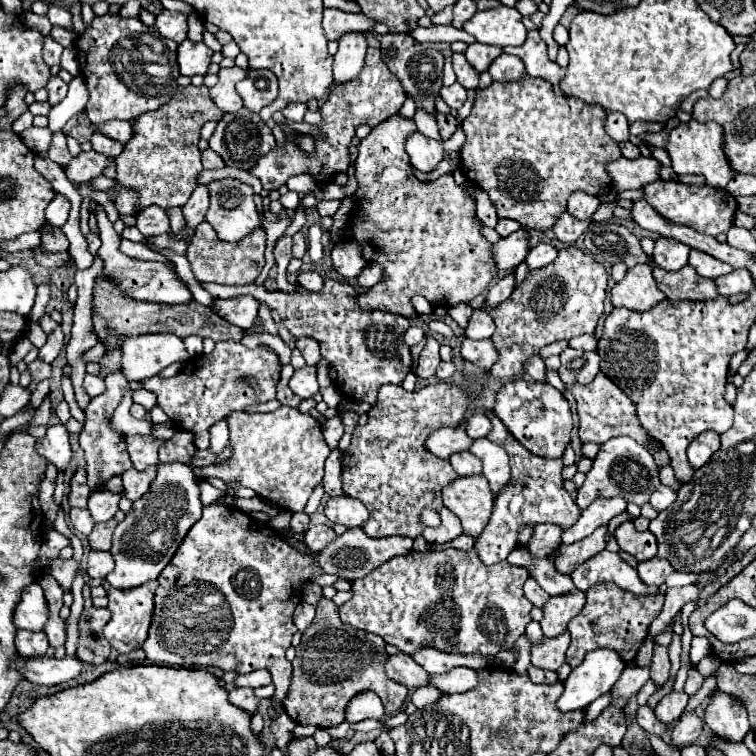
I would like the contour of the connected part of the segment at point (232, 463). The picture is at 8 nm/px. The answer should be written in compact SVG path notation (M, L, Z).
M280 407L272 413L234 411L226 417L226 423L230 429L230 459L210 467L192 465L192 457L196 453L194 435L190 431L176 431L174 437L164 441L160 447L160 463L184 463L198 479L218 477L224 483L238 483L254 489L260 497L280 509L292 513L304 511L314 487L322 481L324 459L330 453L330 447L322 437L320 421L308 413L302 415L298 409Z

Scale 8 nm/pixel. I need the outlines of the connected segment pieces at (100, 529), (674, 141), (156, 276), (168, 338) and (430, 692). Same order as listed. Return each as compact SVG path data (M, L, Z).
M110 519L110 521L104 521L104 523L96 523L92 535L88 537L90 547L98 549L98 551L110 551L114 527L116 527L116 519Z
M690 119L688 123L680 123L670 131L670 139L666 143L666 151L672 159L672 169L678 175L704 175L706 183L718 189L724 189L728 181L736 175L726 153L724 153L724 129L718 123L698 123Z
M102 205L98 207L98 227L100 227L100 239L102 239L102 247L98 251L98 255L104 259L104 275L112 275L118 285L134 299L138 301L154 301L154 303L190 303L192 301L192 293L186 287L186 283L178 277L176 269L172 263L152 263L152 261L140 261L140 259L132 259L126 257L124 253L120 253L120 235L114 231L110 219L106 217Z
M172 333L122 339L122 369L130 381L148 379L164 367L186 363L188 359L184 341Z
M422 687L422 689L418 689L418 691L412 693L412 703L422 709L422 707L438 701L440 695L442 695L442 693L440 693L436 687Z

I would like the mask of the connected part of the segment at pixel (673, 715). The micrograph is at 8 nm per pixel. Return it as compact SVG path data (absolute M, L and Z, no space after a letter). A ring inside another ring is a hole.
M672 691L672 693L668 693L666 697L660 699L660 703L654 707L654 713L662 723L668 725L684 713L686 705L688 705L688 695L684 691L680 691L680 693Z

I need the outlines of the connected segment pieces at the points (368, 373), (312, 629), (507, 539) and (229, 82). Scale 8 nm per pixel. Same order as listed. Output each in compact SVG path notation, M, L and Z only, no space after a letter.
M326 279L322 291L310 293L306 289L300 289L300 293L296 295L288 295L282 291L268 293L264 287L258 285L228 287L218 283L202 283L202 287L210 291L216 299L228 299L250 293L260 303L266 303L270 309L276 309L282 317L282 323L294 337L314 337L320 343L322 357L326 357L336 367L336 387L346 397L374 405L376 393L382 385L402 385L402 381L410 373L410 347L402 339L404 331L410 327L410 321L390 313L360 313L360 309L356 309L354 299L358 291L346 281Z
M320 599L316 617L302 633L302 641L296 647L296 659L292 661L292 685L288 697L284 699L286 713L296 723L332 727L344 721L344 709L348 701L362 691L374 691L382 699L386 715L402 711L408 689L386 677L384 665L388 661L388 653L384 647L386 643L380 635L346 625L340 621L340 607L334 601Z
M488 413L494 429L488 435L488 439L496 445L502 445L510 455L510 467L512 477L510 483L496 495L492 521L486 525L484 533L476 539L476 553L484 565L496 565L508 557L510 551L518 545L518 533L526 525L538 525L538 523L554 523L562 529L570 529L582 515L582 509L576 505L574 497L562 487L562 459L556 461L544 461L542 457L532 457L526 449L520 449L516 445L516 439L504 429L504 423L496 419L494 413Z
M230 67L230 69L220 69L218 73L218 83L210 89L216 105L224 113L238 113L242 109L242 99L236 93L236 83L248 77L246 69L240 67Z

